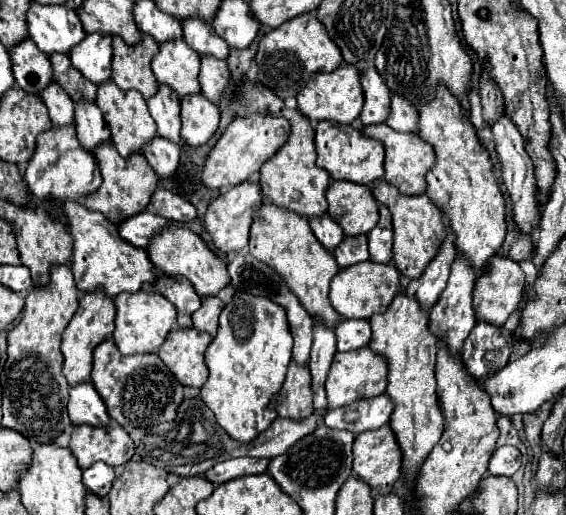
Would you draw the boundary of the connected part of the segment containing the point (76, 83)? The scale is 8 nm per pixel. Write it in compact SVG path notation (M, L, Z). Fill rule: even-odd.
M55 53L53 57L49 57L49 61L53 65L53 81L59 83L73 97L73 101L77 101L79 97L83 101L95 101L97 85L89 83L89 79L85 79L77 69L73 69L67 55Z

